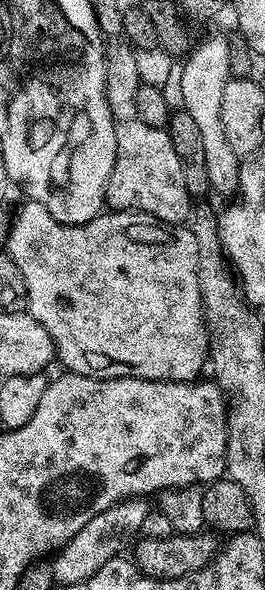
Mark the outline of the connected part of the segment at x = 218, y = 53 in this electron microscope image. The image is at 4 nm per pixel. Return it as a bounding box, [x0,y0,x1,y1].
[179,35,242,196]

